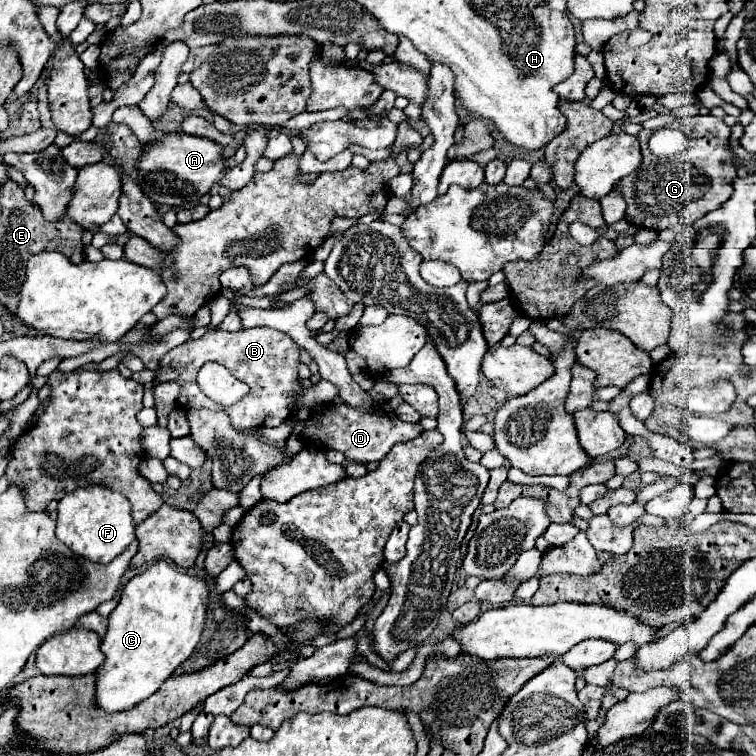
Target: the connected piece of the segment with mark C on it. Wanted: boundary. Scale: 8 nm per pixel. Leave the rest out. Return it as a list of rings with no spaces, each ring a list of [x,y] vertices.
[[[161,560],[151,568],[147,568],[145,572],[133,576],[121,594],[119,606],[109,616],[107,634],[101,642],[101,652],[105,654],[105,662],[95,672],[97,676],[95,704],[105,712],[121,712],[121,710],[131,710],[141,700],[149,698],[175,672],[175,668],[195,650],[199,636],[203,632],[207,602],[209,602],[207,584],[201,578],[181,572],[171,562]]]

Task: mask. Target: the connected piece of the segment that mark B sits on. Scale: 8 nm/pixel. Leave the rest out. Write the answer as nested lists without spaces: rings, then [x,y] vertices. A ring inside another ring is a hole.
[[[249,328],[249,330],[211,330],[199,340],[191,340],[181,344],[165,354],[159,362],[159,370],[155,374],[157,382],[179,382],[181,394],[177,404],[183,410],[225,410],[229,414],[231,426],[237,430],[243,428],[263,428],[263,426],[279,426],[285,418],[289,418],[299,406],[289,398],[289,392],[301,390],[299,376],[299,346],[279,330],[273,328]],[[205,362],[217,362],[225,366],[237,380],[245,382],[251,390],[237,404],[223,408],[221,404],[207,398],[197,386],[197,372]]]

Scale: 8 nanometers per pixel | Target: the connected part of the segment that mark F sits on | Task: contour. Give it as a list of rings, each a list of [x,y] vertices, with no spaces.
[[[87,486],[65,494],[57,508],[57,538],[75,554],[107,564],[117,558],[135,540],[135,522],[131,518],[129,500],[107,486]]]

